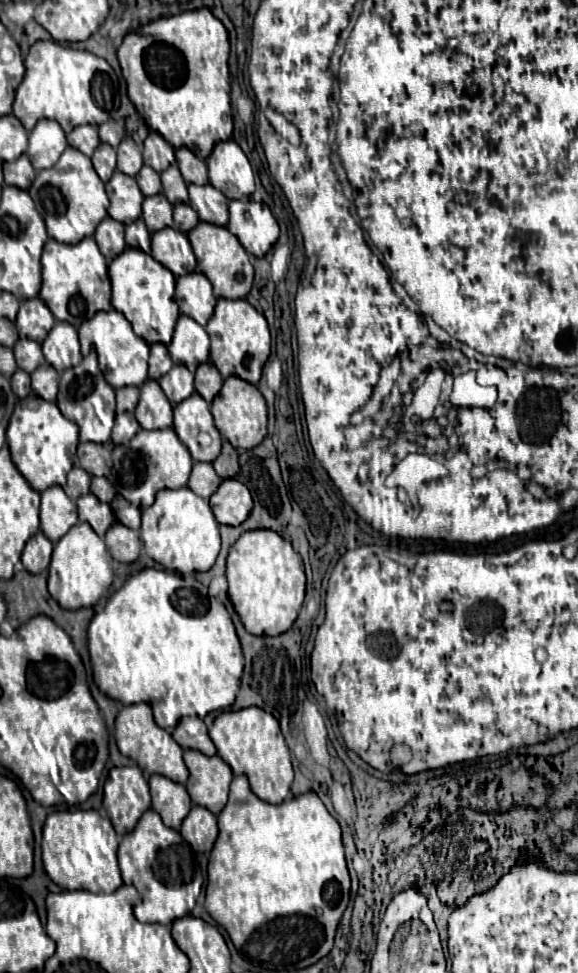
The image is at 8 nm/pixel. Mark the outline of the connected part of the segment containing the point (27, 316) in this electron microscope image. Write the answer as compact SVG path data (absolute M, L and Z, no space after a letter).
M33 297L21 303L15 323L17 323L19 335L25 335L37 343L43 343L43 339L47 337L47 331L51 331L51 327L55 325L55 317L39 297Z

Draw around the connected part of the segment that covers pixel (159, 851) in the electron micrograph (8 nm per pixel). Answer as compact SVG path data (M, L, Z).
M147 809L135 829L123 835L117 857L124 884L132 883L141 895L142 901L134 907L139 922L169 925L195 907L204 877L201 871L195 872L193 849L175 829L163 825L157 811Z

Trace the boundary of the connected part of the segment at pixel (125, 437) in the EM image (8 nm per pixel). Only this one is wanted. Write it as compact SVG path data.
M121 413L115 417L115 427L113 427L113 443L121 445L121 443L129 443L131 437L139 431L139 423L135 419L133 413Z

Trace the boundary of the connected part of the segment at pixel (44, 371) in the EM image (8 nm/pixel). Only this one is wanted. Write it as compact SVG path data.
M43 363L31 373L31 387L33 393L45 401L55 401L59 389L59 373L49 363Z

